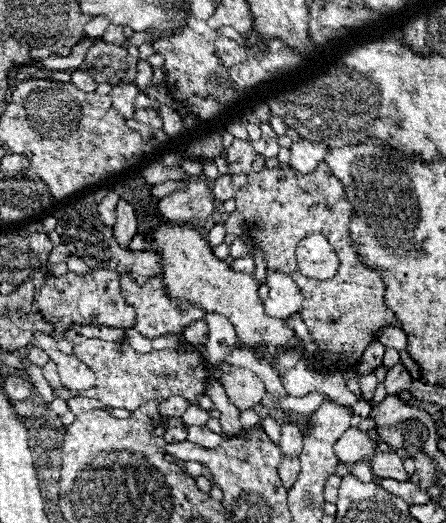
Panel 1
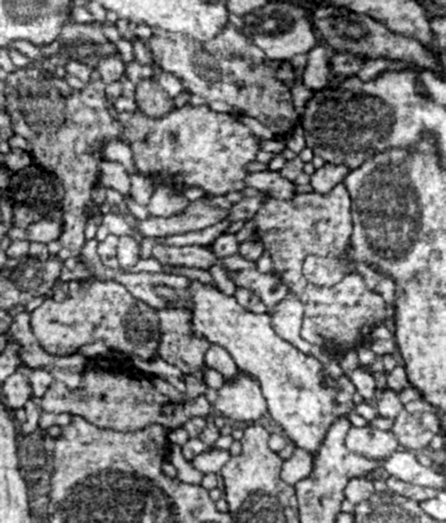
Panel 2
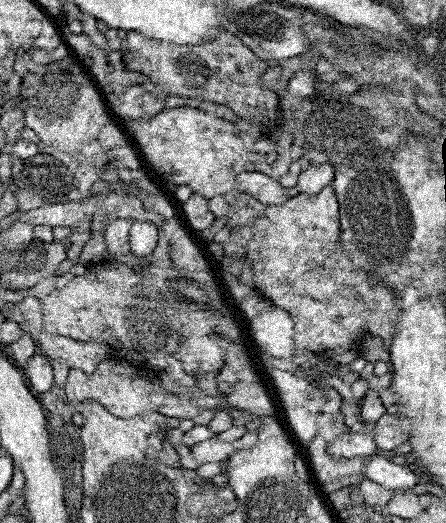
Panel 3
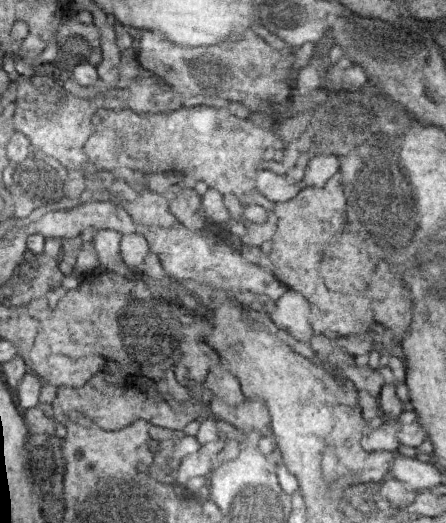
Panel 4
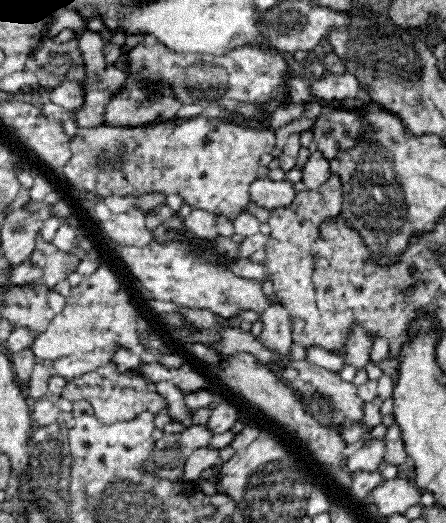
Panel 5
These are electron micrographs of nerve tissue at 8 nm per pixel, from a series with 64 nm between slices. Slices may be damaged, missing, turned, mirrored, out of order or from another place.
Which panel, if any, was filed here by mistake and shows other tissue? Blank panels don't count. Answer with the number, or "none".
none

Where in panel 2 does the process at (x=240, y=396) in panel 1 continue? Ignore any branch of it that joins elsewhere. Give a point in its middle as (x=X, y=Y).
(x=243, y=401)

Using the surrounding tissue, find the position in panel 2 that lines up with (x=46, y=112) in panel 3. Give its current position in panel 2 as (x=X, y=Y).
(x=35, y=119)

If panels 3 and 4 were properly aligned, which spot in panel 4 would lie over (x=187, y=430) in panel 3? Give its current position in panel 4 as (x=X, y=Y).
(x=178, y=441)

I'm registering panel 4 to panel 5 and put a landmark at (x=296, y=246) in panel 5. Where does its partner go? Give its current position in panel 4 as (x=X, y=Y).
(x=303, y=238)

